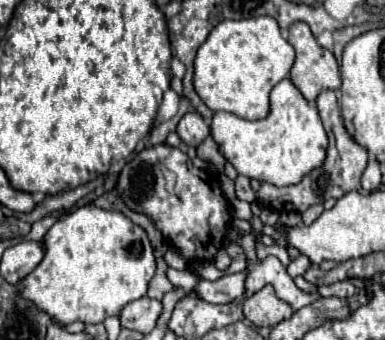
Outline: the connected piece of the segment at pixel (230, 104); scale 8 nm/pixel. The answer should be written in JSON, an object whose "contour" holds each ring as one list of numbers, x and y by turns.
{"contour":[[270,16,222,20,198,48,194,60,194,88,212,110,224,110,244,120,262,120,270,112,272,88,290,74,296,52,282,38,278,22]]}

